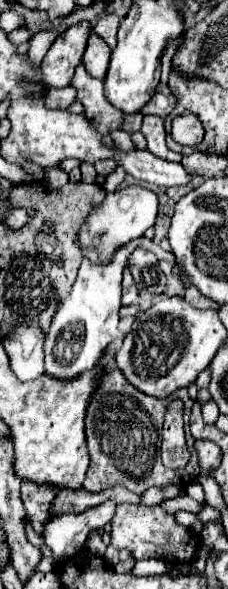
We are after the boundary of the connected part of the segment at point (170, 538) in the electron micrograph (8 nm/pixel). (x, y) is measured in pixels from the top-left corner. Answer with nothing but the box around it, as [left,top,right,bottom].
[112,504,198,564]

